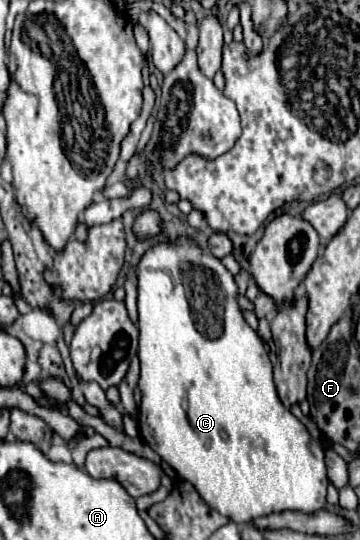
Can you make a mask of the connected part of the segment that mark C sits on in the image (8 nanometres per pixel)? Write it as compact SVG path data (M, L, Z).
M177 237L171 243L155 243L151 249L147 249L137 265L137 307L139 307L139 361L141 361L141 377L139 377L139 389L143 395L143 401L139 405L139 431L143 441L171 467L177 471L179 477L189 481L193 487L197 487L199 495L209 503L209 507L221 511L221 515L229 517L235 523L251 523L257 517L265 517L269 513L277 511L305 511L313 513L325 507L327 497L327 465L325 465L325 451L321 443L317 443L311 433L307 437L307 427L291 415L281 399L277 397L277 389L273 383L273 367L269 361L269 355L263 347L263 341L259 335L249 327L245 321L241 307L237 303L239 287L235 283L233 273L221 263L219 257L215 257L209 249L203 249L193 237Z

